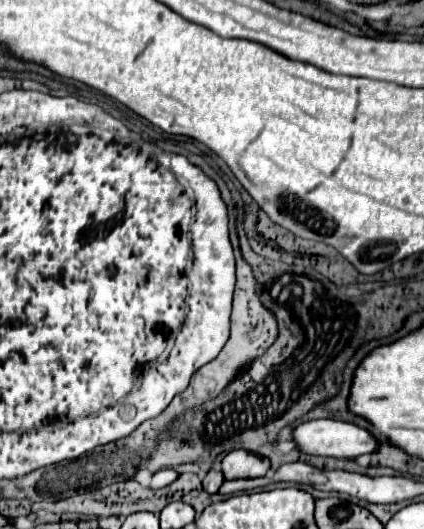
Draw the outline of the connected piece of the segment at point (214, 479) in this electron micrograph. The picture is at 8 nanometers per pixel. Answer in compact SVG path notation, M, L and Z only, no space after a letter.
M209 470L203 478L203 488L207 494L217 494L219 492L219 486L223 484L223 472L221 470Z

